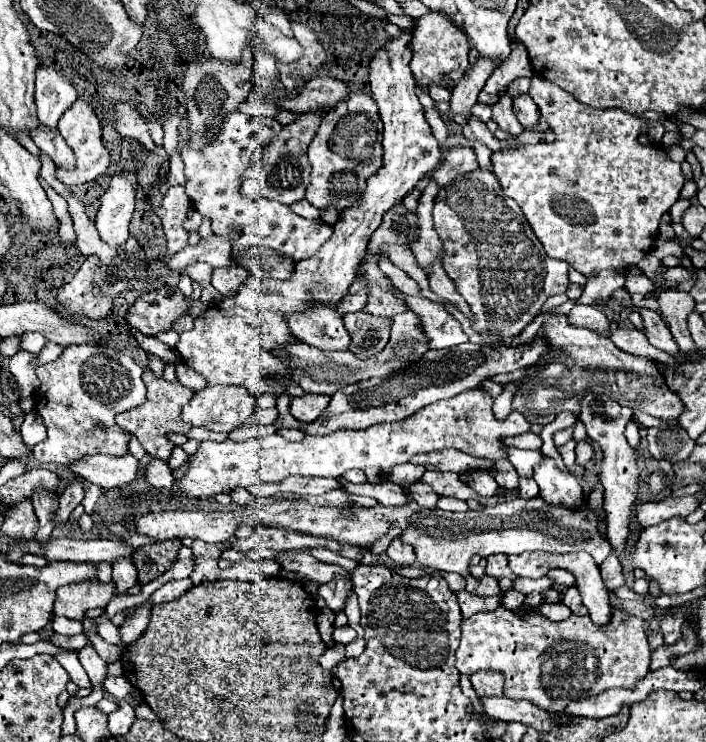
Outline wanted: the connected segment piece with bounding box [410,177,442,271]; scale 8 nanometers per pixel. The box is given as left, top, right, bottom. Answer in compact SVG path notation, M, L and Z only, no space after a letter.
M430 177L426 181L426 187L420 193L416 215L418 215L418 239L410 245L412 253L418 261L418 265L426 271L434 259L442 259L442 241L434 231L432 223L432 207L434 207L434 197L438 193L438 183Z

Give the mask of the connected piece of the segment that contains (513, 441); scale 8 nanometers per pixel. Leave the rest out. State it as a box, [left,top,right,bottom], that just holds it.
[503,431,542,450]

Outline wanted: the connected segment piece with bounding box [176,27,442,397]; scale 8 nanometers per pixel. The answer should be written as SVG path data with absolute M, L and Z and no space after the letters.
M412 27L402 29L402 33L386 41L370 61L368 83L384 123L382 167L370 181L366 181L366 189L362 191L358 203L340 213L332 237L318 249L316 255L296 263L290 281L248 277L236 297L224 297L194 321L192 331L180 333L176 349L182 361L194 371L202 373L208 385L240 385L252 397L258 397L260 393L270 393L274 397L286 393L286 387L292 381L286 377L286 367L282 361L274 355L276 349L294 339L284 315L304 311L316 301L334 307L356 279L358 265L366 255L368 239L382 223L384 213L400 203L432 169L440 165L442 153L438 141L424 119L422 105L414 93L416 81L408 67L412 59L410 41Z

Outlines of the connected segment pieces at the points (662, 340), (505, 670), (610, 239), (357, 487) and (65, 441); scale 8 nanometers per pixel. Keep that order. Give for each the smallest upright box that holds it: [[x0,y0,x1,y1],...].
[[640,309,678,357],[456,605,650,711],[492,77,684,275],[338,478,408,506],[32,345,146,465]]

